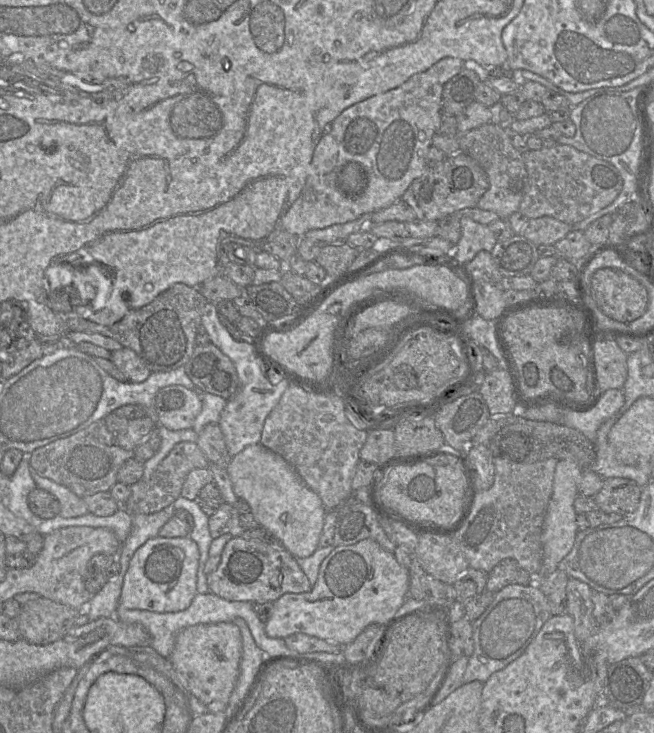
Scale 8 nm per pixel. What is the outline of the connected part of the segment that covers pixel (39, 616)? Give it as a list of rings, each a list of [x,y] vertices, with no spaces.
[[[44,597],[30,600],[16,618],[20,638],[34,645],[53,643],[75,626],[79,615],[79,610]]]

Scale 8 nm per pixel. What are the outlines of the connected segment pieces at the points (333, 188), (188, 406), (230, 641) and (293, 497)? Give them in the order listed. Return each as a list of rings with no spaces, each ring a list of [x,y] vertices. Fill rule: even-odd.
[[[444,57],[424,72],[411,76],[402,85],[371,96],[343,110],[332,122],[329,132],[316,145],[300,196],[282,218],[282,230],[303,237],[313,229],[323,229],[353,221],[400,200],[410,184],[427,169],[425,158],[432,138],[441,124],[441,100],[444,84],[458,74],[464,62]]]
[[[182,385],[162,388],[155,397],[158,424],[171,431],[191,429],[202,410],[202,401],[196,389]]]
[[[233,622],[198,624],[181,630],[169,658],[188,695],[202,702],[208,713],[223,712],[228,706],[239,673],[242,638]]]
[[[260,443],[252,444],[232,457],[226,469],[235,495],[248,503],[255,520],[261,527],[267,529],[296,559],[306,558],[314,553],[318,548],[326,509],[320,497],[302,481],[283,457]]]

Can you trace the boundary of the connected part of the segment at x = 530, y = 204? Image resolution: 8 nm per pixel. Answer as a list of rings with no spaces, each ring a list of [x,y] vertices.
[[[571,145],[529,149],[522,155],[528,173],[528,190],[518,211],[529,219],[549,216],[573,225],[610,205],[621,192],[623,179],[614,165]]]

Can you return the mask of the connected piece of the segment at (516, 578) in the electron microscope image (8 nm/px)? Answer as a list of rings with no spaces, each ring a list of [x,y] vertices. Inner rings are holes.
[[[503,559],[489,573],[486,590],[496,593],[511,584],[529,585],[535,582],[525,569],[514,559]]]

